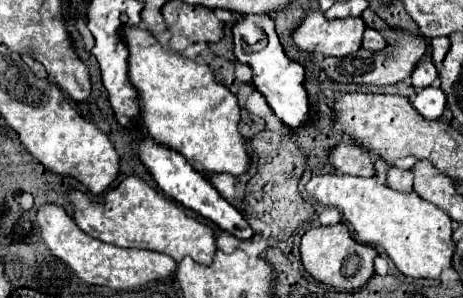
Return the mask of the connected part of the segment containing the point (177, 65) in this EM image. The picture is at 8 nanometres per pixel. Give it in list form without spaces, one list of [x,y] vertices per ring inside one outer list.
[[[124,26],[118,30],[128,48],[128,80],[138,94],[142,124],[148,134],[176,152],[204,174],[228,172],[240,176],[248,168],[248,150],[238,132],[240,108],[236,96],[220,82],[206,64],[196,64],[166,50],[148,30]]]

